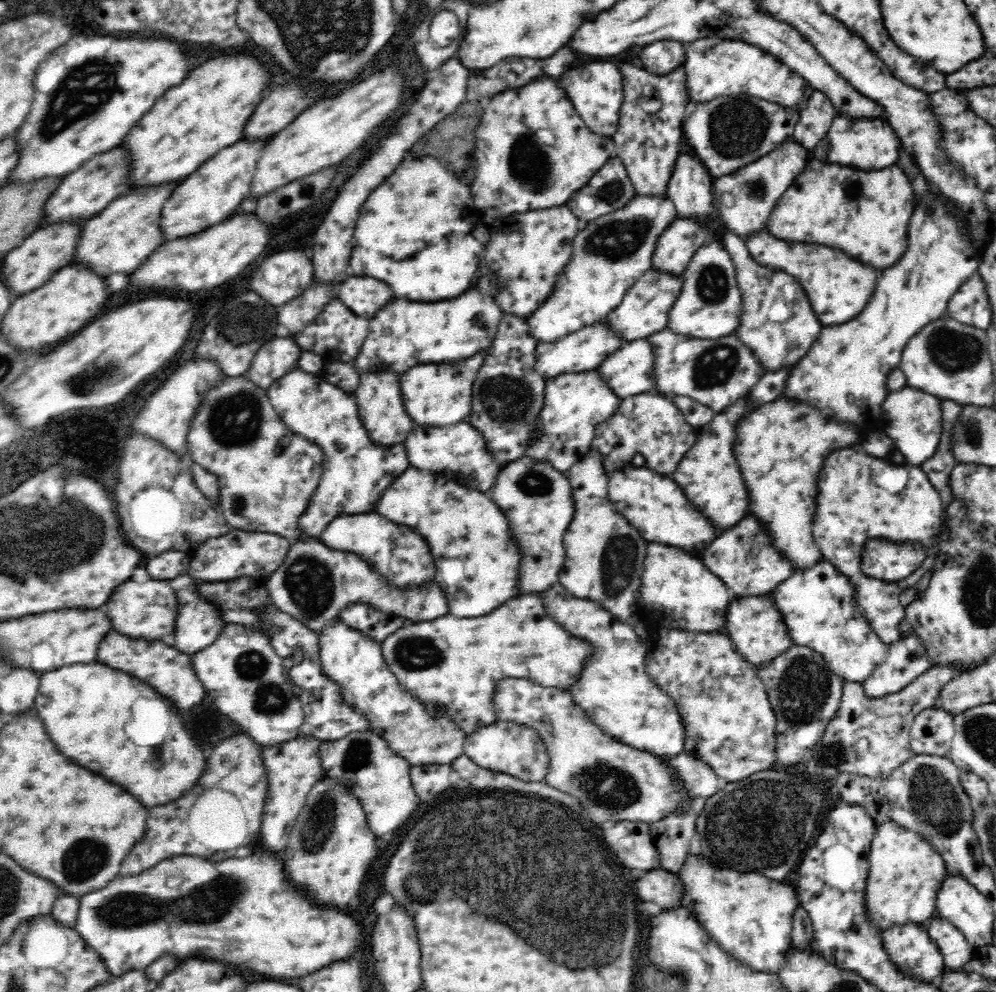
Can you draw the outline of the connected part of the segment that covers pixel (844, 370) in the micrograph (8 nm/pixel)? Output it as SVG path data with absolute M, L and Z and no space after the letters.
M937 188L928 190L928 193L916 200L907 226L907 245L904 252L894 266L879 273L880 282L876 288L876 296L872 296L872 302L868 302L868 306L855 316L854 320L844 322L840 326L828 326L822 330L820 346L816 340L810 350L793 366L792 374L786 382L786 397L830 408L840 420L860 424L863 422L864 412L868 410L866 406L880 406L880 402L886 398L888 392L885 378L889 370L900 362L904 344L929 322L945 317L948 300L979 267L980 252L962 230L957 215L952 215L948 211L948 206L936 191Z

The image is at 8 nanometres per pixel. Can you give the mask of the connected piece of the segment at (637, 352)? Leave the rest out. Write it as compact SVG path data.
M648 339L625 341L620 350L617 350L611 357L598 367L600 373L607 379L608 385L615 390L620 398L634 396L636 394L656 393L656 355L654 347Z

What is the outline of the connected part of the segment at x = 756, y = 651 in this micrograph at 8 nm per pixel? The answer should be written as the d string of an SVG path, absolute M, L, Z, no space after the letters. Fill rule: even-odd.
M773 592L732 600L728 608L727 622L723 633L736 643L736 649L754 667L760 666L764 661L779 655L793 643L787 622L784 621L784 615L776 603Z

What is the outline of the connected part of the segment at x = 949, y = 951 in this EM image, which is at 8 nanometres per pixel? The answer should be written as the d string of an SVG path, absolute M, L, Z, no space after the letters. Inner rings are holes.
M941 916L938 919L929 920L926 926L932 941L939 946L940 952L943 954L943 963L947 967L962 968L977 952L977 948L970 944L960 929L950 923L948 919Z

